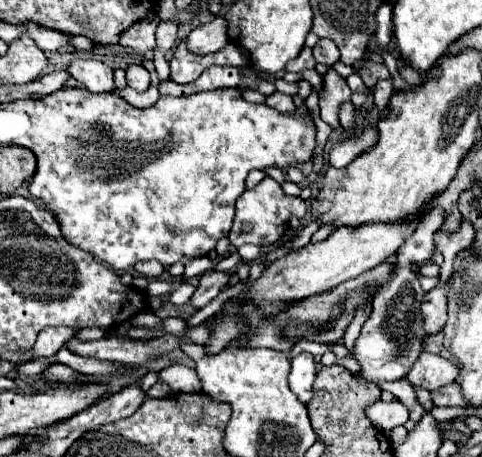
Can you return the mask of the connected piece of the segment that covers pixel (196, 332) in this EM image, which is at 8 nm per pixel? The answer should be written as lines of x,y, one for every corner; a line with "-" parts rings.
199,324
199,326
193,326
189,328
189,338
195,342
195,344
201,344
205,342
205,338
209,338
209,326
207,324

